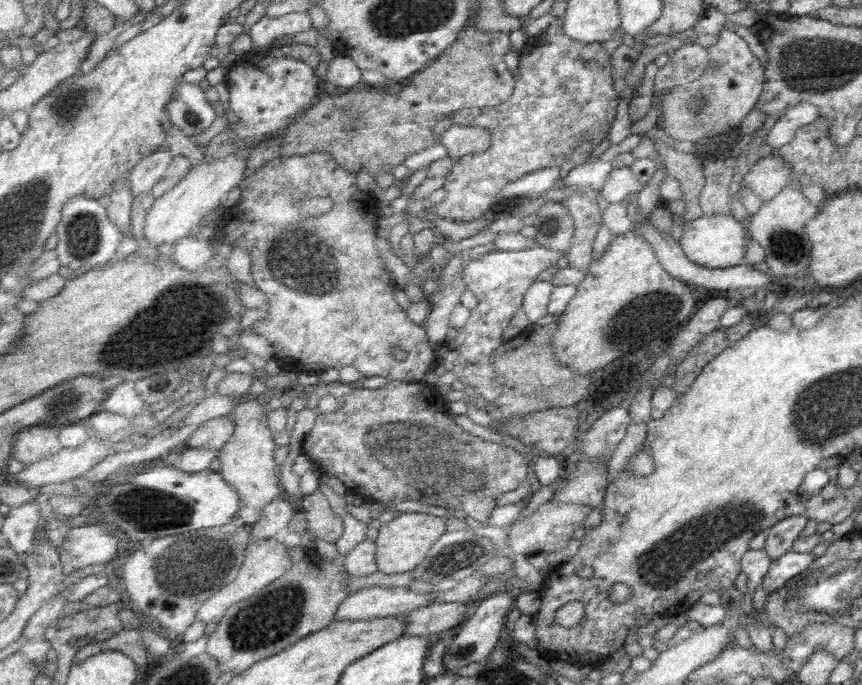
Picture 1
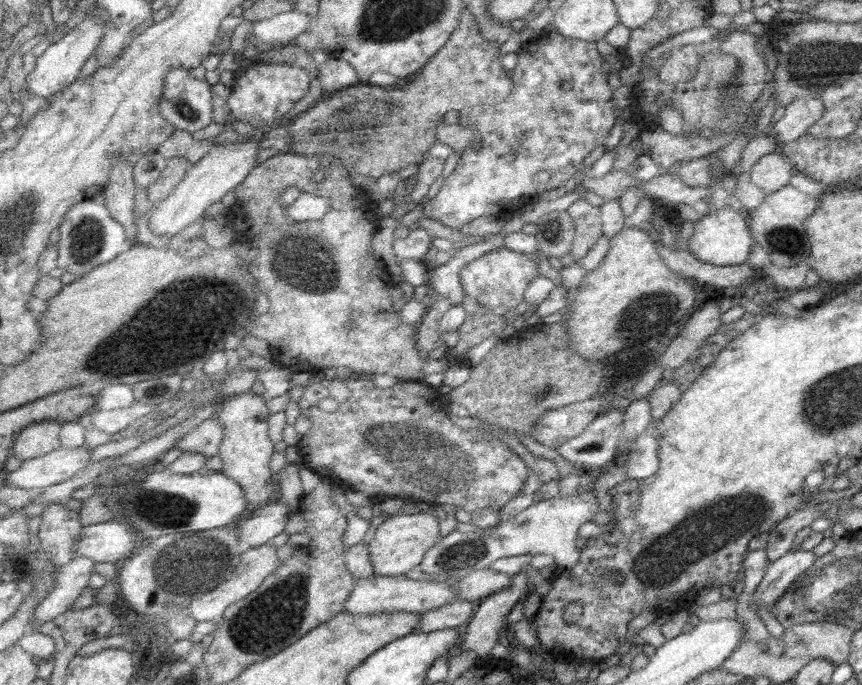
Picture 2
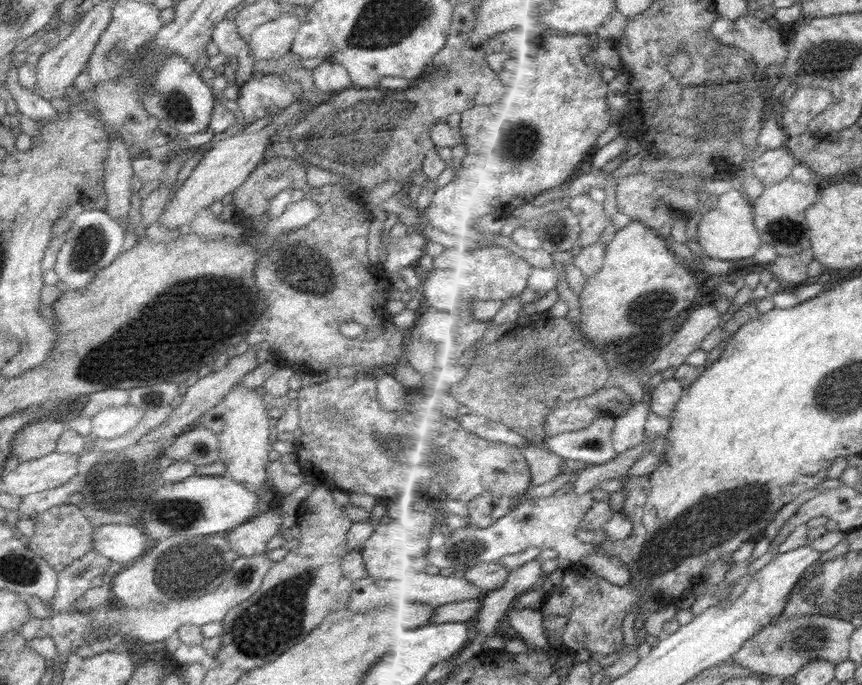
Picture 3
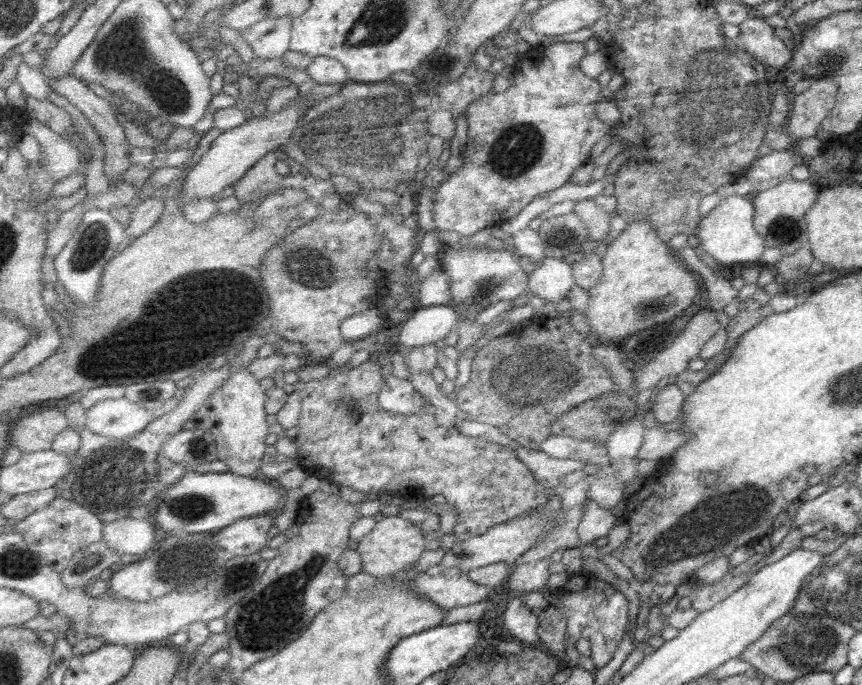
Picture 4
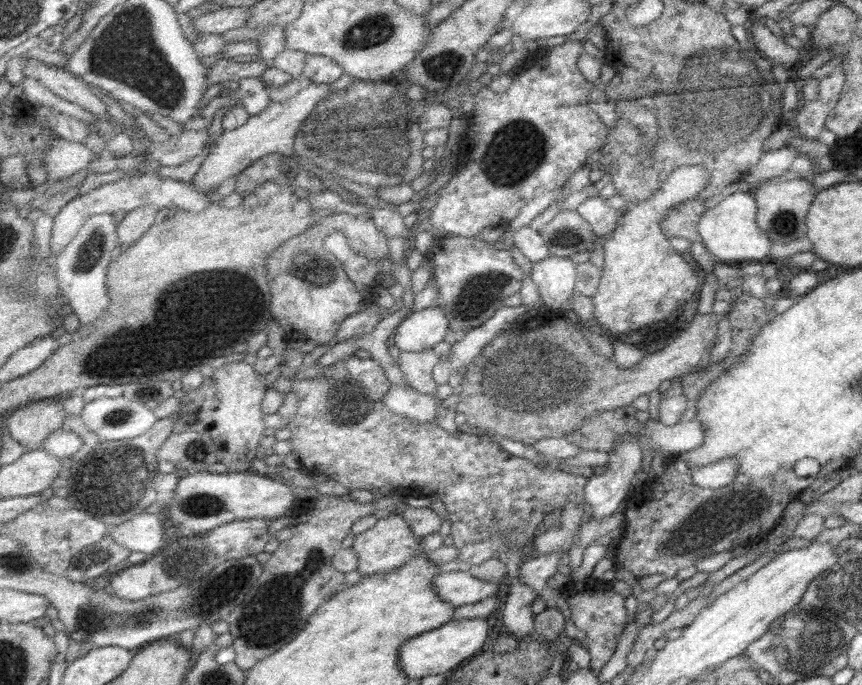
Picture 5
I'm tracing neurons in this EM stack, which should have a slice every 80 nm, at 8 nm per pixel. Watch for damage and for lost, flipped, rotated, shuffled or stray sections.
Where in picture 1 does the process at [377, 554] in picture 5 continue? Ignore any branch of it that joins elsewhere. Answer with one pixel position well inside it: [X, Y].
[402, 544]

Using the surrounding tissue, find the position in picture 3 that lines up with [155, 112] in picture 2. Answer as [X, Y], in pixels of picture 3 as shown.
[154, 116]

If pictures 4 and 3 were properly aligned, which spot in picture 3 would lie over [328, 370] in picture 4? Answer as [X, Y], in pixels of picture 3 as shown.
[327, 374]

